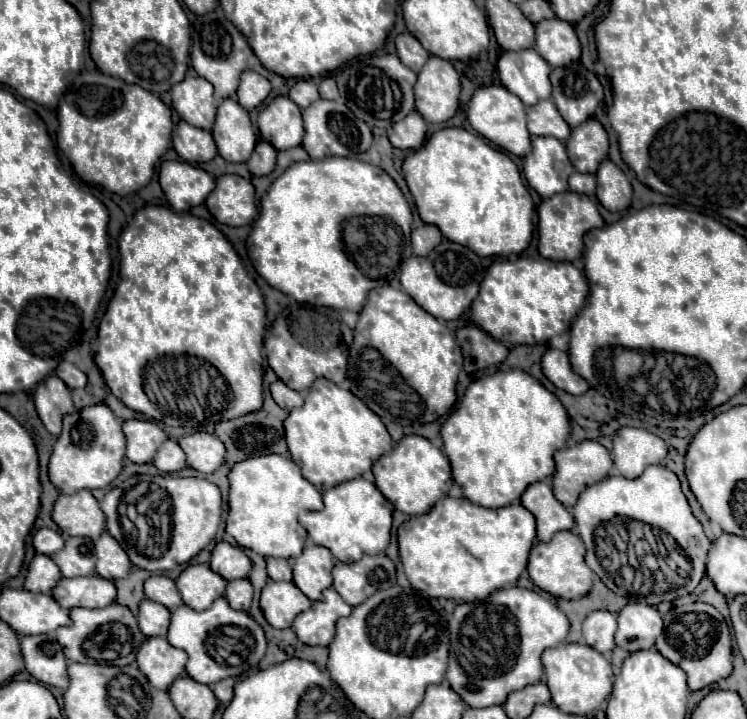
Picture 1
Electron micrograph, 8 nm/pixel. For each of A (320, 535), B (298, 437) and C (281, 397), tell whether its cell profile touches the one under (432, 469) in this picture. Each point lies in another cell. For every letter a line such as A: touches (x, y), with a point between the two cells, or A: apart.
A: touches (382, 494)
B: touches (381, 457)
C: apart

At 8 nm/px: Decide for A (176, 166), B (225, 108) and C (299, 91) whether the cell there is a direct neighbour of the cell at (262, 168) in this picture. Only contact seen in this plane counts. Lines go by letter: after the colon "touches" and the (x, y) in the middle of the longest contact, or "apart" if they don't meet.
A: apart
B: touches (252, 150)
C: apart

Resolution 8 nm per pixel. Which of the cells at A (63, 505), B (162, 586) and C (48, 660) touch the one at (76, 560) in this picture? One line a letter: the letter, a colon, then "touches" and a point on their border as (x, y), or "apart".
A: touches (80, 535)
B: apart
C: apart

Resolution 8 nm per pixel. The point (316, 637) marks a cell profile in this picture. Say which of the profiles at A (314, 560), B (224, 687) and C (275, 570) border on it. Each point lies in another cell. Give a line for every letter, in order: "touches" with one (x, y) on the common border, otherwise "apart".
A: touches (322, 594)
B: apart
C: apart

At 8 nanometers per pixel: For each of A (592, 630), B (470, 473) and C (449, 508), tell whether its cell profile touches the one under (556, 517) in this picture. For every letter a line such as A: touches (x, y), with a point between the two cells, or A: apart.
A: apart
B: touches (529, 485)
C: touches (532, 515)

